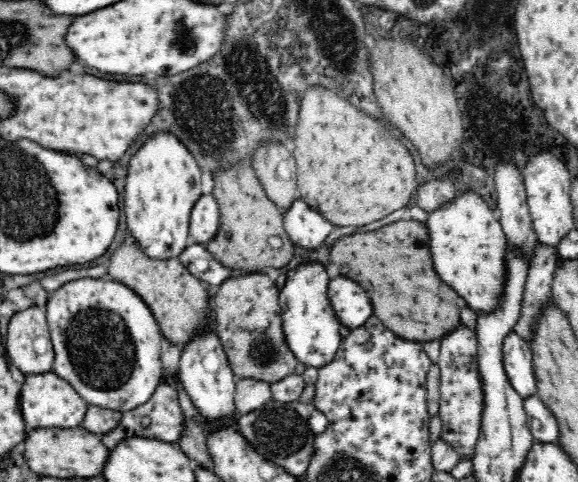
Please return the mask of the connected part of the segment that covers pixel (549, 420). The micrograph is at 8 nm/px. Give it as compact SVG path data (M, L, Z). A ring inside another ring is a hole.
M531 397L524 400L524 409L534 442L557 444L559 442L559 423L549 408L538 398Z

